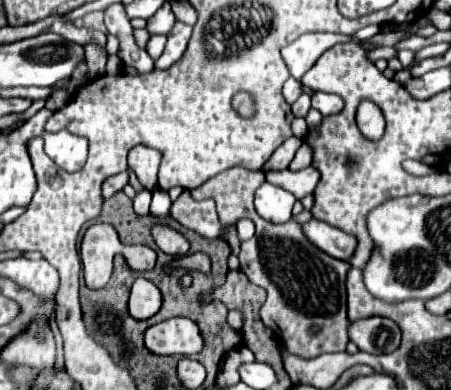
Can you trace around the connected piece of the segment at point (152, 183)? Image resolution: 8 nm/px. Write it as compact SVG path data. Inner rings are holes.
M137 145L129 151L129 169L137 175L139 183L147 189L147 191L155 191L157 189L157 169L161 163L161 151L145 147L145 145Z

